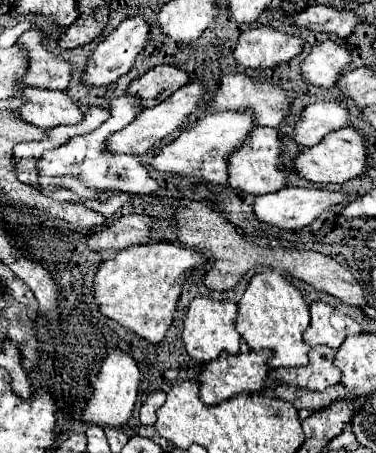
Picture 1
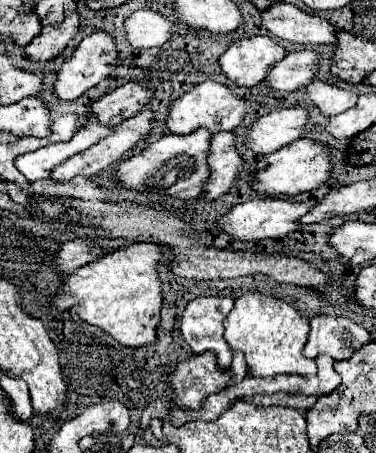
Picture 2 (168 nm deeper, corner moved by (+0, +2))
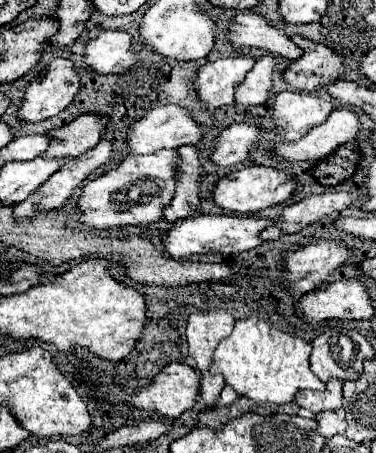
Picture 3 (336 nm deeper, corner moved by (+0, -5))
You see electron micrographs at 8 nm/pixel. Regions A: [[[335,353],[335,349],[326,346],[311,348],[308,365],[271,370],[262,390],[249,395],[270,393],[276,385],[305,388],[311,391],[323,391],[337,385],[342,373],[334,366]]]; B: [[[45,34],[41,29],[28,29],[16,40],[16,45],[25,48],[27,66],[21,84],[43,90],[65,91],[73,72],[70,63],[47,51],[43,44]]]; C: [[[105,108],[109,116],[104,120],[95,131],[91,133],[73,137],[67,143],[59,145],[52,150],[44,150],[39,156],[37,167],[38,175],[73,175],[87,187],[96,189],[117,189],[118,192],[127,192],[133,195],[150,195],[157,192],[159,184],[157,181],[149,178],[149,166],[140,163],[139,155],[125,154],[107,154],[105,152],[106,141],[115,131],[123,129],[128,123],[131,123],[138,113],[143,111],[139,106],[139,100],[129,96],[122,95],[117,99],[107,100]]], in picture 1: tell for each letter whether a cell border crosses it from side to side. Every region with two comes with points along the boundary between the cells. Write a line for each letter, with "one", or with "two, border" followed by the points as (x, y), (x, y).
A: one
B: one
C: one

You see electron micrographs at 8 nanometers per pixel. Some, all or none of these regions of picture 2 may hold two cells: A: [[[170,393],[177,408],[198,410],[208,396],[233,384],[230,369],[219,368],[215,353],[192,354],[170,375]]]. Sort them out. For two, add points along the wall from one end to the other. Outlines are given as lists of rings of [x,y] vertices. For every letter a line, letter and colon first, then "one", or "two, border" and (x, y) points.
A: one

